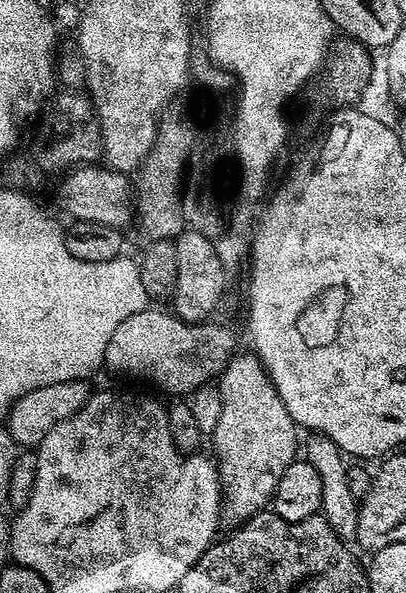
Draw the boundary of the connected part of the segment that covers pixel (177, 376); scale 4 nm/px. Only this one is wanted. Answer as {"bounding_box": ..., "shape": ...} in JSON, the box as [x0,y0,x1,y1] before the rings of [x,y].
{"bounding_box":[105,306,236,398],"shape":[[[149,306],[143,312],[129,314],[113,330],[105,350],[105,364],[108,369],[128,372],[172,392],[175,398],[183,398],[218,377],[236,351],[235,336],[223,324],[188,324],[170,311],[158,312],[155,308],[158,307]]]}

